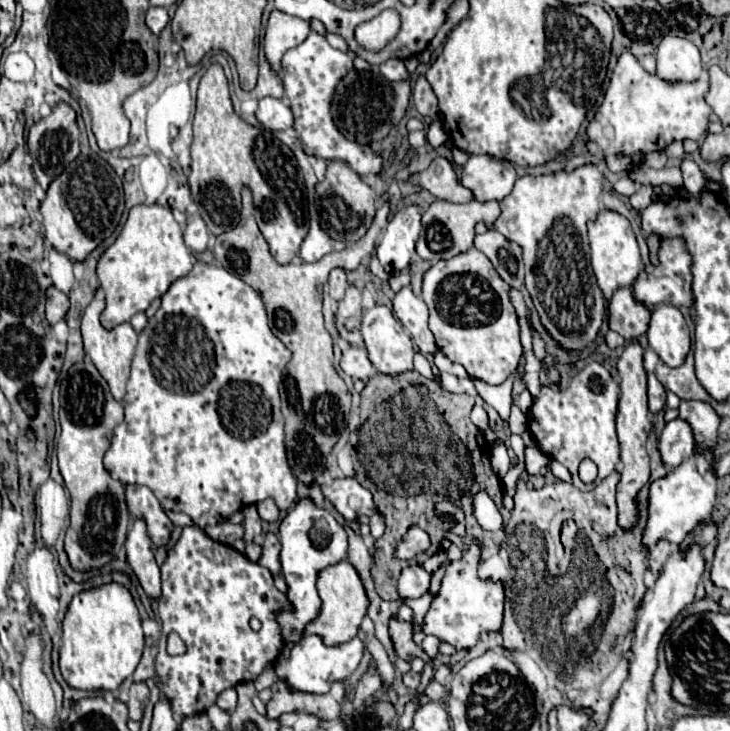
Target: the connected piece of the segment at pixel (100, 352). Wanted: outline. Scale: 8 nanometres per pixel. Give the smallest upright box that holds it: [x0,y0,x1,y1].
[81,297,137,401]

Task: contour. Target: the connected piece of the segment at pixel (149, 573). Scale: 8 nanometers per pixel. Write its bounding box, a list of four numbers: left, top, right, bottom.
[127,519,161,599]

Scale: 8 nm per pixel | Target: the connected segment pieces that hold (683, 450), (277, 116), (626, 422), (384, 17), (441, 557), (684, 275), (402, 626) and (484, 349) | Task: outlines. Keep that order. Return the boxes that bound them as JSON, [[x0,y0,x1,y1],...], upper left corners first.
[[657,419,695,467],[257,97,293,131],[617,343,651,529],[355,9,401,51],[423,551,447,573],[633,237,693,309],[389,617,429,661],[423,247,523,385]]

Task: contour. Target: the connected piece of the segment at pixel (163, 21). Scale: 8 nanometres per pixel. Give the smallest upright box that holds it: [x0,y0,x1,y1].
[145,7,169,35]

